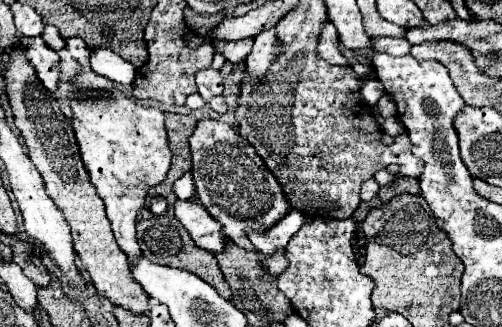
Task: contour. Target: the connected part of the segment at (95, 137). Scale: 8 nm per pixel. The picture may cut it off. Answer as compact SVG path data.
M66 38L66 48L80 64L80 72L74 76L74 86L68 94L72 108L70 126L76 134L90 182L104 200L106 216L112 224L116 242L130 260L136 260L142 256L136 242L136 216L144 206L148 190L166 178L172 160L164 128L164 112L128 98L114 82L92 72L88 62L90 48L82 38Z

